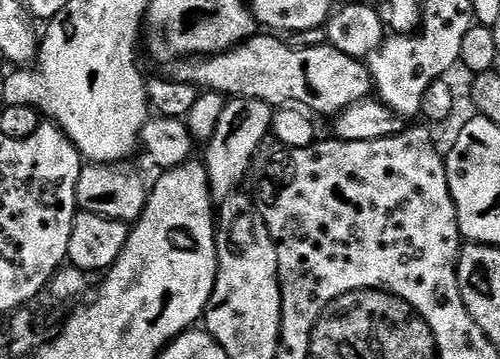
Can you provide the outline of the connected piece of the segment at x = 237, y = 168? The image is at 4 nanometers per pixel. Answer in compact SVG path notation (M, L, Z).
M235 97L227 100L224 111L220 115L220 123L216 123L216 131L205 146L204 164L210 180L210 194L215 202L221 203L236 192L242 180L247 180L252 166L258 156L258 150L267 144L274 124L275 106L264 103L260 99Z

